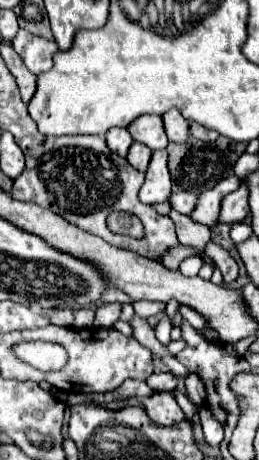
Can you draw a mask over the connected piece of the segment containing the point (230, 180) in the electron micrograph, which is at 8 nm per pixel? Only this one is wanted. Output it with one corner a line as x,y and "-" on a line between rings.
228,176
224,180
220,180
220,184
216,184
214,188
210,190
204,190
200,196
198,196
198,202
190,214
190,218
194,222
200,222
200,224
206,224
210,228
214,228
218,224
218,206
222,202
222,198
230,192
234,192
236,188
240,186
240,180
236,176

